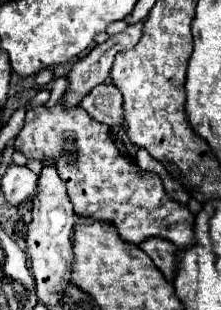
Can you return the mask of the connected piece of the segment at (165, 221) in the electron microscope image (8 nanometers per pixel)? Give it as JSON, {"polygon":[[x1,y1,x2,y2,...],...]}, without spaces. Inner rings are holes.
{"polygon":[[58,103,52,109,28,109,24,127,16,137,16,149,28,159,54,159,76,215,114,223,122,241,140,245,146,239,160,237,172,241,178,249,188,249,196,243,194,215,188,207,170,201,156,173,140,173,134,161,120,155,110,139,110,127,92,119,82,107,66,111,66,107]]}

